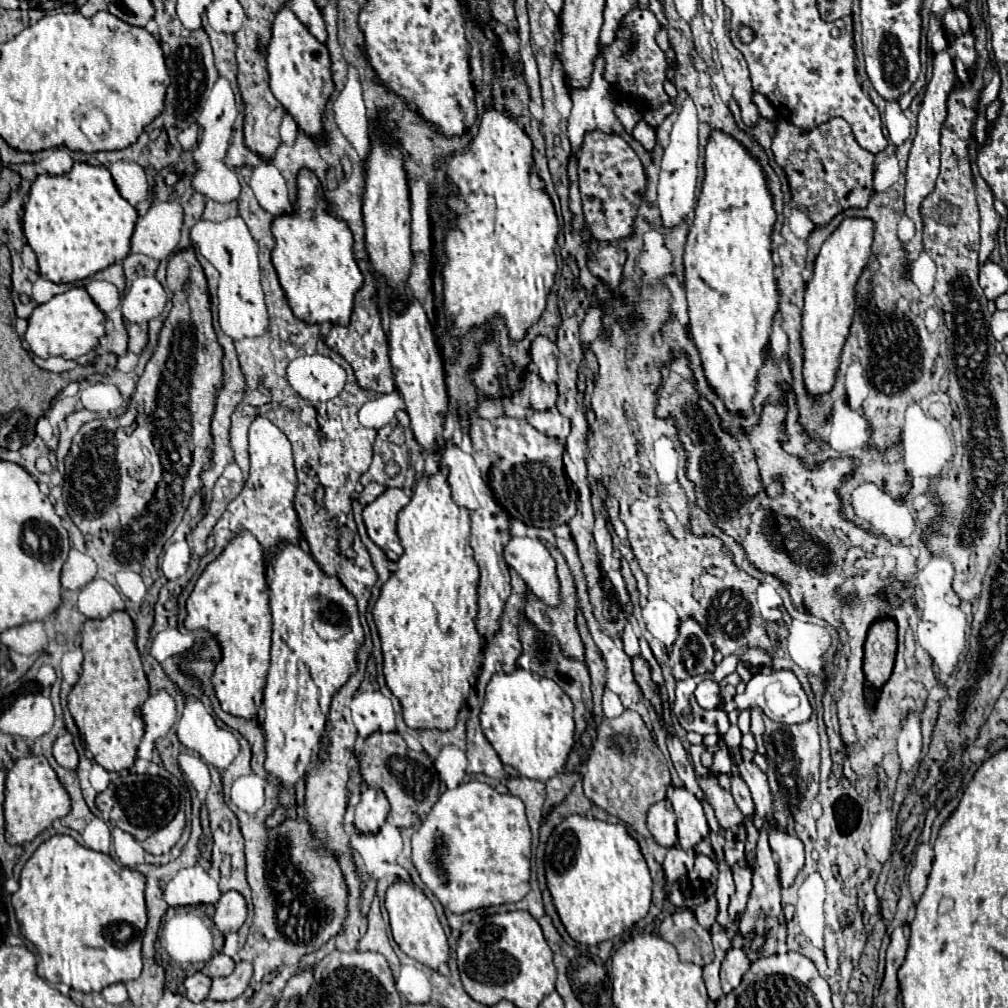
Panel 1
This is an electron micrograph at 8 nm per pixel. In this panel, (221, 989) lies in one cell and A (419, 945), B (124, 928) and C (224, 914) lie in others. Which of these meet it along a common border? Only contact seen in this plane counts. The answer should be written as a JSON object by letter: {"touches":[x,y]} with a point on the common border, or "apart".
{"A":"apart","B":"apart","C":"apart"}

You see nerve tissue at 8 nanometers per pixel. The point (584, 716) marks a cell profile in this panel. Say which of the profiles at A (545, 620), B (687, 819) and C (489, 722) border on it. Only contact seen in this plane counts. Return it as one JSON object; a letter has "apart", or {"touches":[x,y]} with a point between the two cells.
{"A":{"touches":[554,637]},"B":"apart","C":{"touches":[563,692]}}

